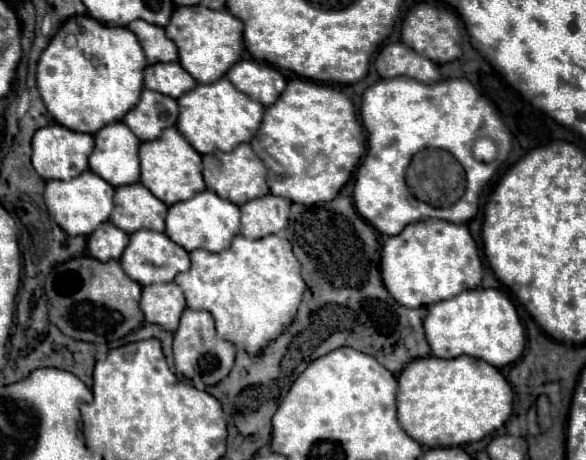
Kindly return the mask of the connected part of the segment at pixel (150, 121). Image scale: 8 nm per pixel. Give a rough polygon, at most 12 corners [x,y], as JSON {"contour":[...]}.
{"contour":[[145,89],[123,123],[159,139],[177,121],[173,97]]}

